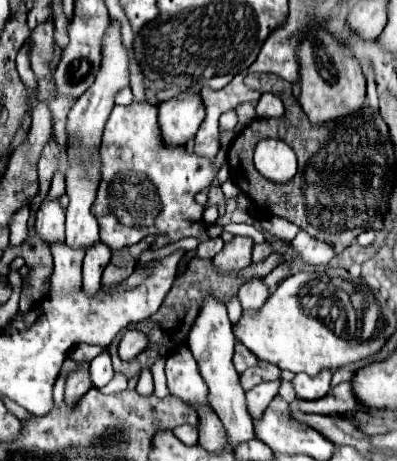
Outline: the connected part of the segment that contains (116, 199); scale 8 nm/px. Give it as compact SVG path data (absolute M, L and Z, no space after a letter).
M115 105L103 133L101 181L91 207L101 227L101 241L111 251L135 245L147 235L159 235L153 249L185 237L195 237L199 243L209 241L211 237L203 223L205 207L195 201L195 195L211 185L223 163L223 149L209 159L189 151L185 145L173 147L163 141L155 105Z

